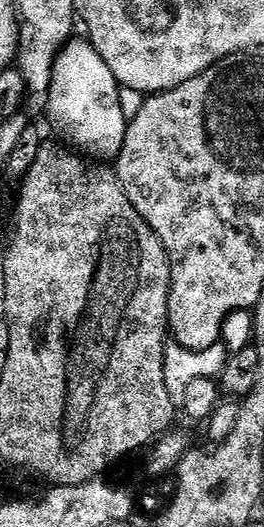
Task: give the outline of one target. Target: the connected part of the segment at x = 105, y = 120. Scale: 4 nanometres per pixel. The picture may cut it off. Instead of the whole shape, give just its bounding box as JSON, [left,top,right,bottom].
[44,38,128,161]

